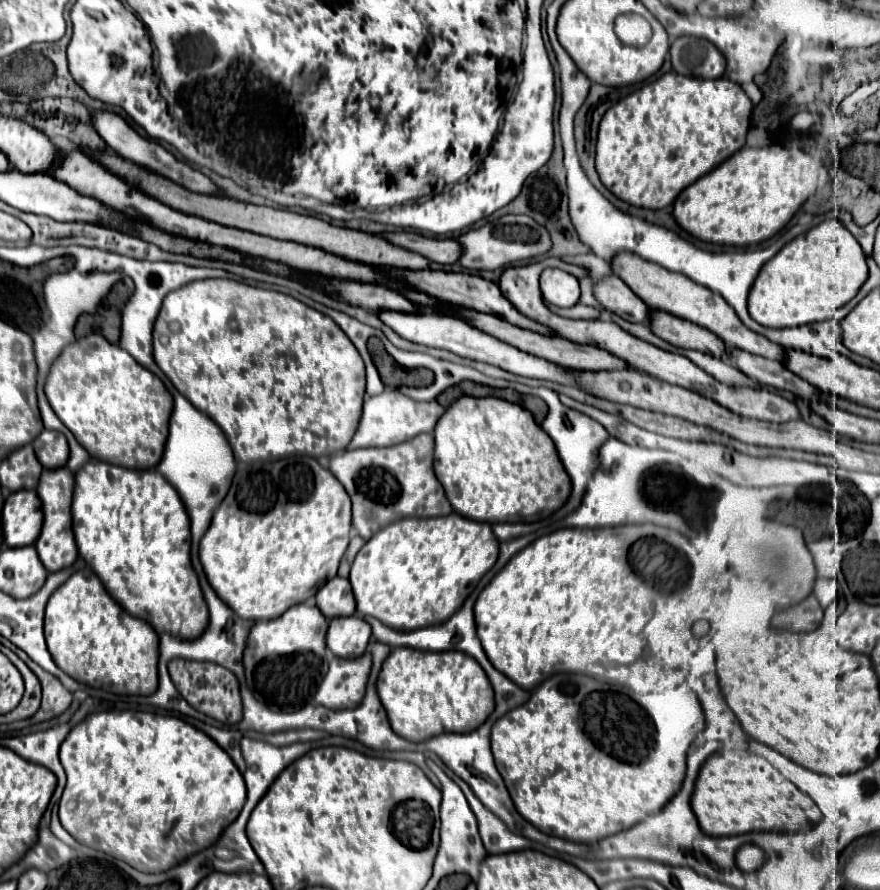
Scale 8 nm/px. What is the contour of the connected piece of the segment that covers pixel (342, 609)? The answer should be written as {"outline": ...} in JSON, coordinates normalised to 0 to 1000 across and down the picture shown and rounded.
{"outline":[[[390,648],[374,651],[363,662],[358,673],[360,673],[363,687],[372,696],[381,696],[381,693],[390,693],[390,691],[403,691],[403,671],[401,671],[397,651],[390,651]]]}

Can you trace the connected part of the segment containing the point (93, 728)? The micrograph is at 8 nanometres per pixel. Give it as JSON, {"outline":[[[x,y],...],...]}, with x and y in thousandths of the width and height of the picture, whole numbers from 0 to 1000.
{"outline":[[[122,799],[122,801],[103,801],[99,803],[90,815],[85,815],[76,830],[72,833],[72,839],[67,844],[72,864],[76,869],[76,882],[67,902],[67,920],[69,927],[94,949],[117,956],[131,965],[138,965],[153,974],[156,979],[163,981],[183,981],[194,976],[197,972],[203,972],[208,965],[240,952],[244,943],[260,929],[274,913],[278,904],[278,878],[263,855],[263,851],[233,824],[224,821],[219,815],[201,808],[201,806],[190,806],[190,803],[178,803],[178,801],[163,801],[163,799]]]}

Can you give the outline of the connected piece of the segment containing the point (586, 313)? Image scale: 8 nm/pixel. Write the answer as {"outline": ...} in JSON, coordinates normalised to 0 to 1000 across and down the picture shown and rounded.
{"outline":[[[656,340],[647,347],[638,347],[638,345],[631,345],[631,343],[624,343],[622,345],[626,349],[631,349],[633,354],[640,354],[640,356],[647,356],[647,358],[681,358],[683,356],[683,349],[676,349],[676,345],[667,345],[663,340]]]}

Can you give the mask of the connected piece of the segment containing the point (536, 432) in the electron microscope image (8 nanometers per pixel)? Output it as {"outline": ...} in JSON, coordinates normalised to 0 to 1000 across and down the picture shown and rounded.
{"outline":[[[522,446],[494,480],[494,531],[515,572],[533,583],[551,588],[603,588],[624,581],[649,556],[649,538],[631,511],[626,491],[608,475],[606,466],[567,446]]]}

